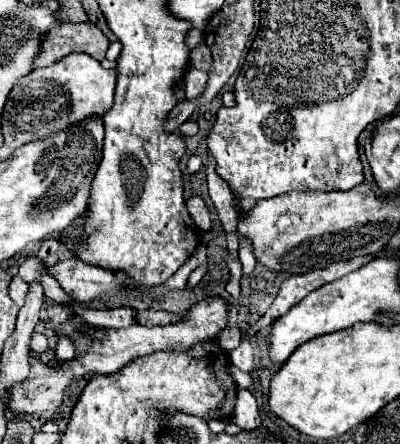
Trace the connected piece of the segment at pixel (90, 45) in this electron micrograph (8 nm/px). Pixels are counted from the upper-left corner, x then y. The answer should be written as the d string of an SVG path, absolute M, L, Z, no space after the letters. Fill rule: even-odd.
M90 21L56 25L46 33L42 41L42 53L38 55L34 67L46 67L70 53L80 51L102 61L108 51L108 37Z

